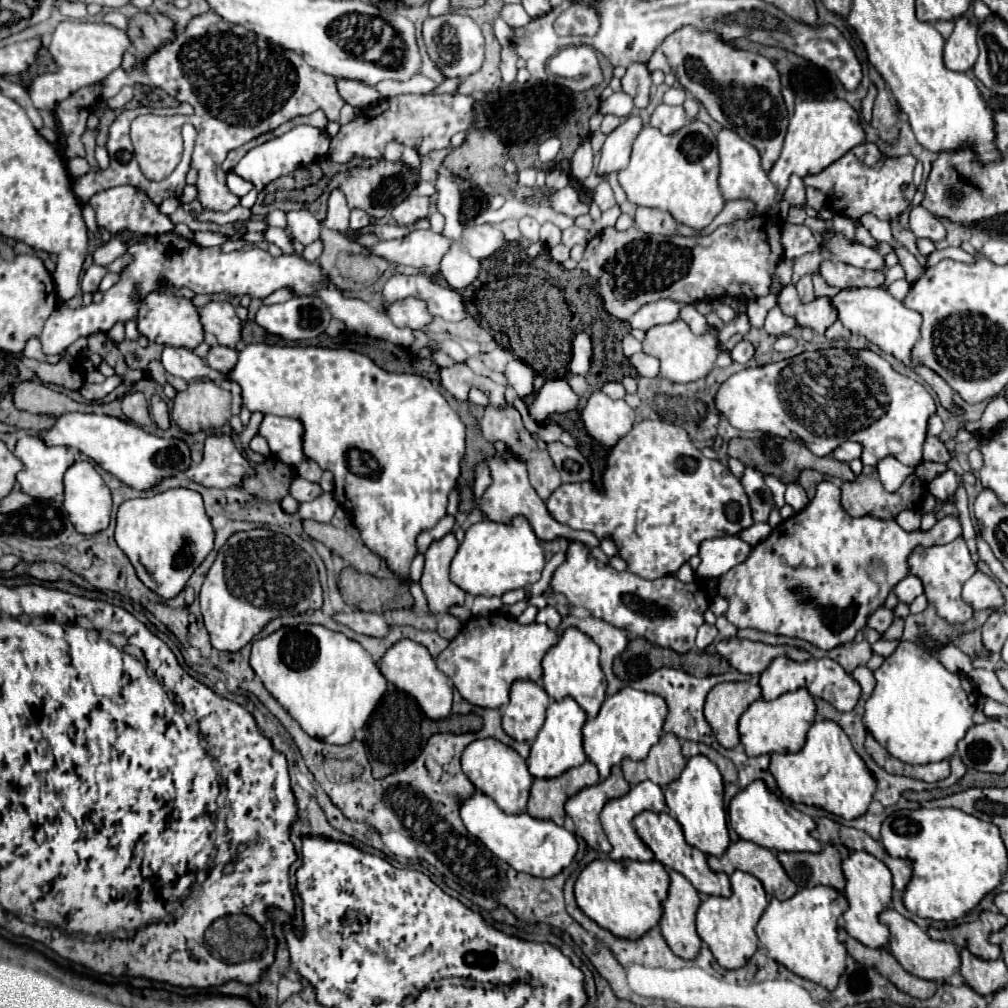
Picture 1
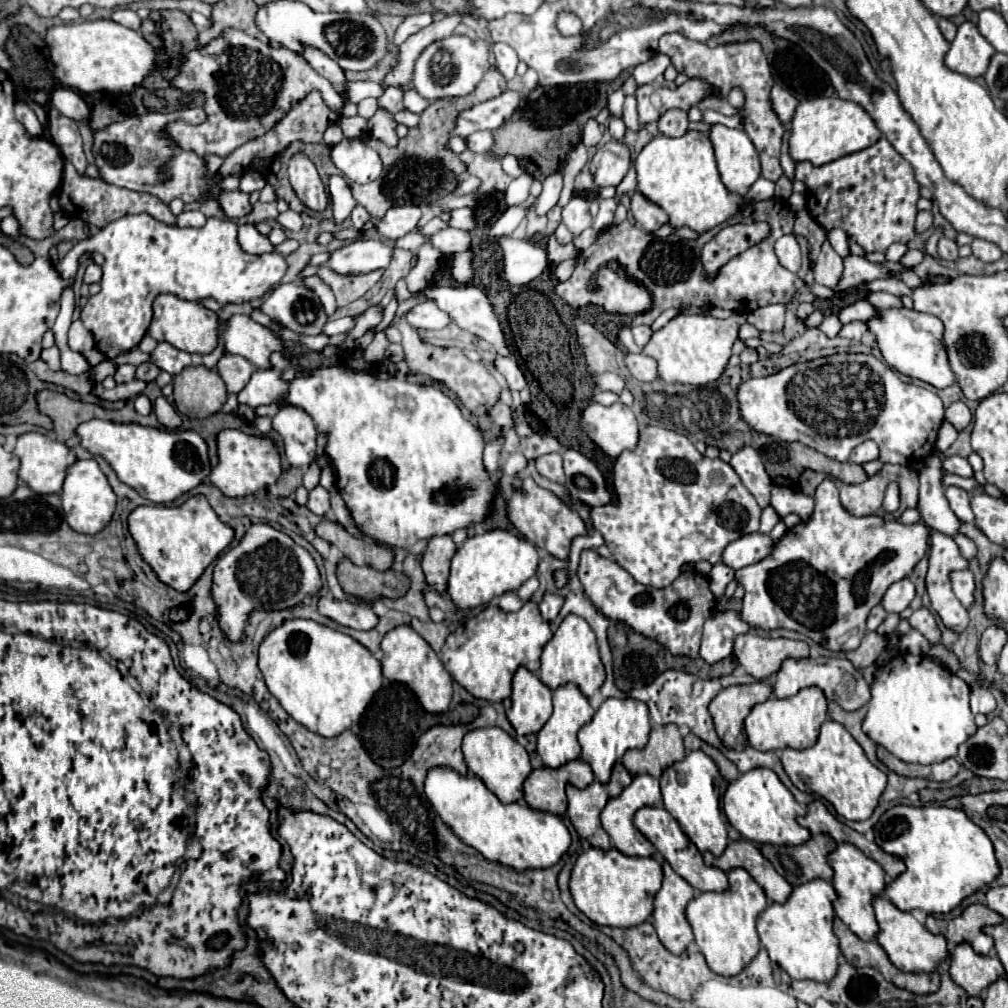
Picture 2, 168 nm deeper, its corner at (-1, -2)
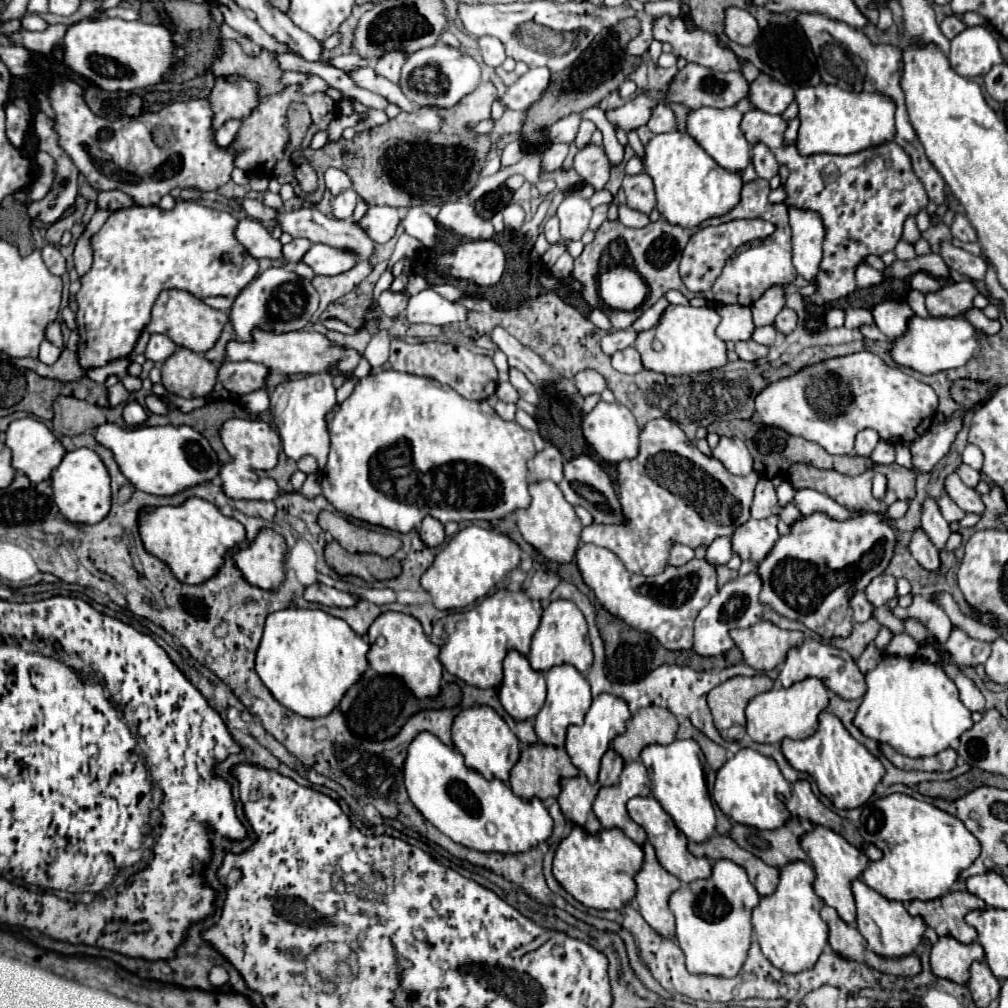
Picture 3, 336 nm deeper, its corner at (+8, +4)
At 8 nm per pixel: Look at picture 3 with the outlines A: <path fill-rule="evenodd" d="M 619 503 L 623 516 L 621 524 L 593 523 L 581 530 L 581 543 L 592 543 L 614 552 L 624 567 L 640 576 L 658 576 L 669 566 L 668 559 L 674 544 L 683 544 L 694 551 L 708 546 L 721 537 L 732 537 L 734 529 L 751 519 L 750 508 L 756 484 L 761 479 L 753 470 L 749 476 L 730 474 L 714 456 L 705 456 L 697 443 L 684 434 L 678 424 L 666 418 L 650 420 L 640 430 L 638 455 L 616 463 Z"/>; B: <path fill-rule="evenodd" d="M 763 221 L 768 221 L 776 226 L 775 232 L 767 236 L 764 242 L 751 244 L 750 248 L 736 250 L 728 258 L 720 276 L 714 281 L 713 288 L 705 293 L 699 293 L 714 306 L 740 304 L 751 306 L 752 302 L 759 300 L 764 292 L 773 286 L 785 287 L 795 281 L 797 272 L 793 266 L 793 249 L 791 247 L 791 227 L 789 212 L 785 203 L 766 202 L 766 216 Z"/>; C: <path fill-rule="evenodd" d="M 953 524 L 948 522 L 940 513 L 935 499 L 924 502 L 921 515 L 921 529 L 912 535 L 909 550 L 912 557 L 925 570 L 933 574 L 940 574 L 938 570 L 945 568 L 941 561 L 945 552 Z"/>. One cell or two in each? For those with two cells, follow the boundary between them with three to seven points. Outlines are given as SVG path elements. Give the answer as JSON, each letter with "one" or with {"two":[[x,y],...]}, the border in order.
{"A":"one","B":"one","C":{"two":[[921,528],[929,540],[941,552]]}}

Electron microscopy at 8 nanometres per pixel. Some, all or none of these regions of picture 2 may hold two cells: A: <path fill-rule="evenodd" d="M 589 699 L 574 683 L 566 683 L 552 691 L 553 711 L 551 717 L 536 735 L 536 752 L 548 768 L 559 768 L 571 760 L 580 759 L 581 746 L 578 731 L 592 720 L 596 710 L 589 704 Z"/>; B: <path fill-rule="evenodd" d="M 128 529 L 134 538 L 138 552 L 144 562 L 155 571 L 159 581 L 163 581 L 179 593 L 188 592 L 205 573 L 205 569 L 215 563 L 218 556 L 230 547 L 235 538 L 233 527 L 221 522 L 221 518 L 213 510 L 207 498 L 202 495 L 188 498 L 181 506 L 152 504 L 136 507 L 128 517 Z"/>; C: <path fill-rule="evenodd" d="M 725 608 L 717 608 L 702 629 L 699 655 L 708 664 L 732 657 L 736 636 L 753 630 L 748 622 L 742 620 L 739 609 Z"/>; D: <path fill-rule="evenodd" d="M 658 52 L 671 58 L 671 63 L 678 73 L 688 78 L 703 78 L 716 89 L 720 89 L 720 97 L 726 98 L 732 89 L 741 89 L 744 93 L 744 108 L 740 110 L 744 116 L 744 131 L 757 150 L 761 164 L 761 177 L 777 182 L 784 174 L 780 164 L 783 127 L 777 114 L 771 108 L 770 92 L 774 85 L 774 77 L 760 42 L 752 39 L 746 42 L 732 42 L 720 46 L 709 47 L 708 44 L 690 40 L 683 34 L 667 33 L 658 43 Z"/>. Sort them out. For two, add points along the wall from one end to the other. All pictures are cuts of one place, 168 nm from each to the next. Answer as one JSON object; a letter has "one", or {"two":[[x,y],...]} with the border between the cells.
{"A":"one","B":"one","C":"one","D":"one"}

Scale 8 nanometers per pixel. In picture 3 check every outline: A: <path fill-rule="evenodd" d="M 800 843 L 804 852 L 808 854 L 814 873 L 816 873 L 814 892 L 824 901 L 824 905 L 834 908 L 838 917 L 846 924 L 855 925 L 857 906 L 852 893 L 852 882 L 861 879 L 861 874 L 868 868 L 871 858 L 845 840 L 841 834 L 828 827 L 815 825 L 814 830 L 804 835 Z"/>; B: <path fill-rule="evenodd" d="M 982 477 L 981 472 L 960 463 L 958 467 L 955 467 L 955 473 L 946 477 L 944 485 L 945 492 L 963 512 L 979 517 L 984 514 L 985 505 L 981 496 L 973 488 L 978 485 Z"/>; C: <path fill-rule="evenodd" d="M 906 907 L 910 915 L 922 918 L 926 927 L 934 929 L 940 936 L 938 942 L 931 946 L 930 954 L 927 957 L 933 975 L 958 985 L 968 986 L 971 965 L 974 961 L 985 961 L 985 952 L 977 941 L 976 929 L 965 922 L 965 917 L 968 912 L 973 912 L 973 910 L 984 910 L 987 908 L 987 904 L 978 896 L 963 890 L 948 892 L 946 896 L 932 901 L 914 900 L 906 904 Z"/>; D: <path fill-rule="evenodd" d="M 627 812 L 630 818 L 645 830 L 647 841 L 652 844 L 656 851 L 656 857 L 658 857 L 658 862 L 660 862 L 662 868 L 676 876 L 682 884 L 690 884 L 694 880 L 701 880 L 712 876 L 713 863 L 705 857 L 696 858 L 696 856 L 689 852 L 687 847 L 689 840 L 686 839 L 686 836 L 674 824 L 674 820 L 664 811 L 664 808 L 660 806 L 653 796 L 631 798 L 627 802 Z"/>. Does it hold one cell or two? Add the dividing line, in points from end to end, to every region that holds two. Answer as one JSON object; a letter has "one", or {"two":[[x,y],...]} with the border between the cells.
{"A":"one","B":{"two":[[956,473],[964,483],[972,488]]},"C":{"two":[[940,937],[943,935],[953,936],[963,943],[976,941]]},"D":"one"}

